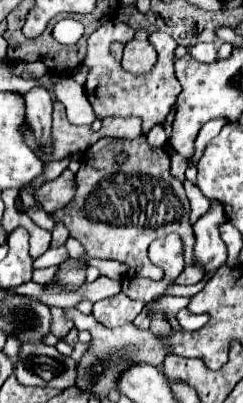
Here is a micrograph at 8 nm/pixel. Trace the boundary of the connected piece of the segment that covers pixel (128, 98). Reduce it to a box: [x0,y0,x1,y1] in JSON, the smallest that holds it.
[83,21,181,133]

